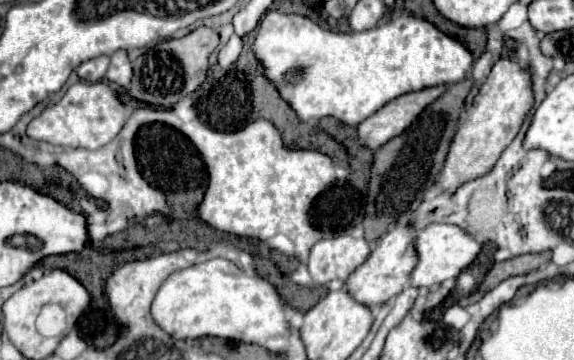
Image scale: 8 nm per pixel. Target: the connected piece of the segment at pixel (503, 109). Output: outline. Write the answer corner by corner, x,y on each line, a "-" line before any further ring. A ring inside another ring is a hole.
502,54
502,58
492,66
492,72
476,94
472,106
468,108
464,124
456,130
448,158
444,162
444,170
438,176
438,186
444,192
454,194
458,186
488,174
504,148
516,138
532,104
534,102
532,90
528,90
528,74
524,74
520,66
512,66
512,62
508,62
508,54

